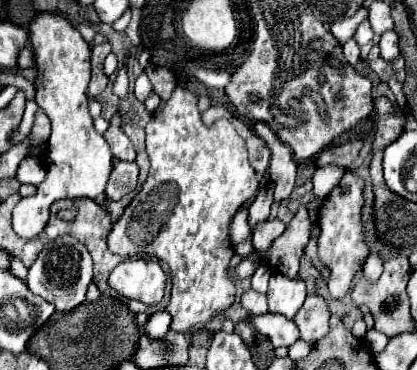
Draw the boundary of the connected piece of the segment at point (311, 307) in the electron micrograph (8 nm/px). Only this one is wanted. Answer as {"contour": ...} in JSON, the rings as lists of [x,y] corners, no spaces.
{"contour":[[[316,294],[308,296],[302,308],[298,310],[298,314],[294,316],[294,322],[300,328],[300,338],[316,344],[328,332],[328,318],[330,318],[330,310],[324,298]]]}

